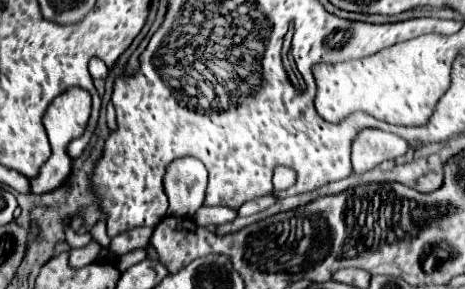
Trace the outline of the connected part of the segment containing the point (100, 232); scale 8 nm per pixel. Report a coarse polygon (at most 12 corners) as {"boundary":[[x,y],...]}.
{"boundary":[[94,223],[92,235],[102,247],[110,245],[106,235],[106,223]]}

